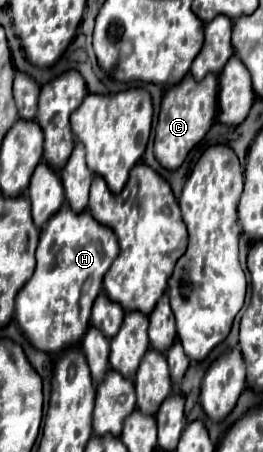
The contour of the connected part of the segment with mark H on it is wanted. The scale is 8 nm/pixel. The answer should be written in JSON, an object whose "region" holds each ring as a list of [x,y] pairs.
{"region":[[[68,204],[40,230],[36,270],[16,296],[16,320],[32,346],[42,352],[60,352],[82,342],[90,326],[90,308],[102,290],[102,278],[118,254],[112,228],[96,222],[88,210],[74,212]]]}

